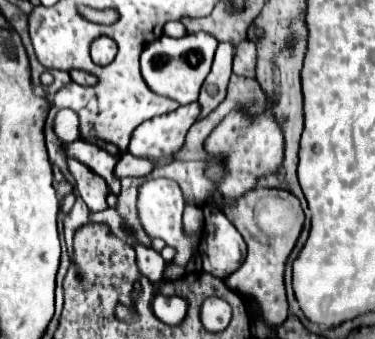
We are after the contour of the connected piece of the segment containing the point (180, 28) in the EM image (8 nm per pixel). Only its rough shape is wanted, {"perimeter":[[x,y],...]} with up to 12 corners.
{"perimeter":[[169,21],[165,35],[185,37],[187,29],[181,21]]}

